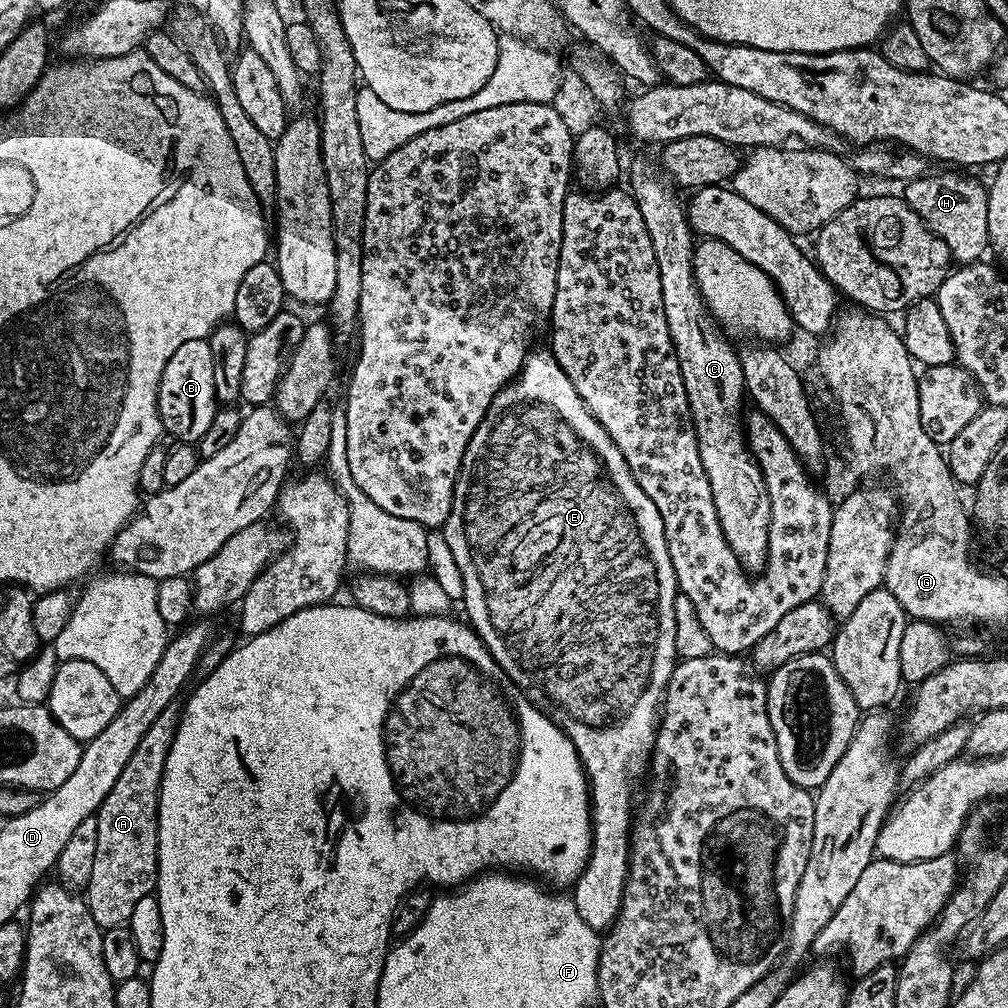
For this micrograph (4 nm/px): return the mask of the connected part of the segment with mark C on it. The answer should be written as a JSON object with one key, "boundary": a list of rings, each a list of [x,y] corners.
{"boundary":[[[653,164],[633,166],[630,191],[638,202],[638,210],[642,210],[646,230],[650,230],[650,242],[654,242],[654,258],[658,258],[658,274],[662,278],[662,304],[686,388],[699,457],[707,471],[715,510],[727,544],[734,550],[745,571],[760,572],[768,560],[772,511],[764,475],[747,447],[742,425],[742,404],[744,400],[746,402],[747,388],[739,351],[727,340],[729,337],[725,329],[708,309],[700,287],[696,285],[694,256],[697,241],[692,227],[688,225],[685,205],[682,200],[680,204],[676,197],[677,189]]]}

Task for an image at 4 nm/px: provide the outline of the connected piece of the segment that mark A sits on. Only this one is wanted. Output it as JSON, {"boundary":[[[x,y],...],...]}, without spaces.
{"boundary":[[[179,703],[166,706],[158,718],[142,734],[130,762],[118,774],[118,782],[96,811],[98,847],[94,853],[94,874],[86,889],[88,909],[101,930],[127,925],[134,905],[141,898],[156,891],[158,874],[158,810],[160,809],[160,783],[170,754],[170,746],[180,725]]]}

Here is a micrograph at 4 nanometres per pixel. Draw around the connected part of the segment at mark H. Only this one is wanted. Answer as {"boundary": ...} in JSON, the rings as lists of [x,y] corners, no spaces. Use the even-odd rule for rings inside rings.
{"boundary":[[[944,170],[948,172],[929,171],[920,176],[917,180],[907,181],[903,185],[902,199],[910,205],[916,213],[925,220],[928,228],[936,236],[946,242],[946,246],[952,251],[953,261],[957,265],[963,266],[973,264],[984,256],[984,251],[989,251],[990,241],[988,239],[988,206],[990,203],[990,192],[987,187],[984,188],[972,176],[967,176],[964,170]]]}

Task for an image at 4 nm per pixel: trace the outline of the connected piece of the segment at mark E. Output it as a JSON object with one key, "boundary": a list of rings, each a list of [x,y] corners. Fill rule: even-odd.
{"boundary":[[[544,350],[544,352],[533,351],[524,359],[524,367],[519,376],[512,381],[511,384],[506,385],[505,388],[500,389],[499,394],[495,396],[490,402],[488,412],[482,418],[482,422],[478,426],[478,430],[474,430],[474,434],[470,438],[470,442],[466,446],[466,454],[460,463],[460,473],[456,476],[456,485],[454,486],[454,498],[452,499],[452,513],[446,518],[446,522],[442,526],[446,544],[450,546],[450,550],[454,553],[454,560],[458,562],[458,570],[462,570],[462,582],[464,583],[464,599],[462,607],[468,611],[466,617],[467,623],[480,636],[480,641],[488,647],[488,652],[498,662],[498,666],[515,682],[541,709],[551,709],[550,715],[559,724],[560,729],[567,734],[570,742],[576,747],[576,753],[580,755],[580,761],[584,767],[584,774],[588,777],[588,787],[590,789],[590,804],[592,810],[592,852],[588,856],[588,865],[584,867],[584,873],[576,879],[574,887],[571,889],[570,895],[576,904],[578,914],[582,914],[582,922],[586,922],[586,926],[595,928],[597,930],[607,930],[611,928],[612,923],[616,920],[616,915],[620,909],[622,902],[622,894],[624,893],[624,883],[628,877],[628,849],[630,847],[630,829],[634,819],[634,800],[632,804],[632,787],[636,784],[636,779],[640,775],[645,775],[646,769],[650,764],[650,757],[652,754],[652,744],[656,741],[656,725],[660,715],[661,707],[664,703],[664,691],[668,689],[670,682],[670,674],[676,669],[678,663],[678,655],[675,644],[675,598],[678,593],[676,587],[676,575],[674,574],[674,566],[670,562],[670,550],[666,546],[666,534],[664,533],[664,523],[662,522],[662,514],[658,514],[658,506],[654,506],[654,502],[650,502],[650,498],[646,498],[646,494],[642,490],[642,486],[638,486],[638,482],[634,478],[634,474],[630,470],[630,466],[626,462],[626,458],[622,458],[622,454],[618,450],[618,446],[614,444],[610,438],[610,434],[598,422],[598,418],[594,416],[586,406],[586,402],[582,400],[578,394],[578,390],[574,388],[574,382],[570,382],[570,378],[565,374],[560,363],[552,356],[551,351]]]}

